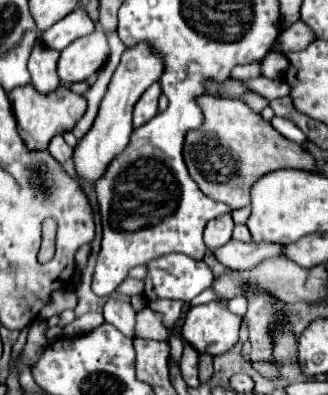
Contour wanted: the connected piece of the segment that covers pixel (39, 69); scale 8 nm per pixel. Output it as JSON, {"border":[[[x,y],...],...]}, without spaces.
{"border":[[[41,42],[35,44],[29,58],[29,74],[31,74],[31,84],[37,92],[49,94],[57,90],[57,86],[61,86],[59,76],[55,72],[57,58],[59,58],[59,52],[45,48]]]}

